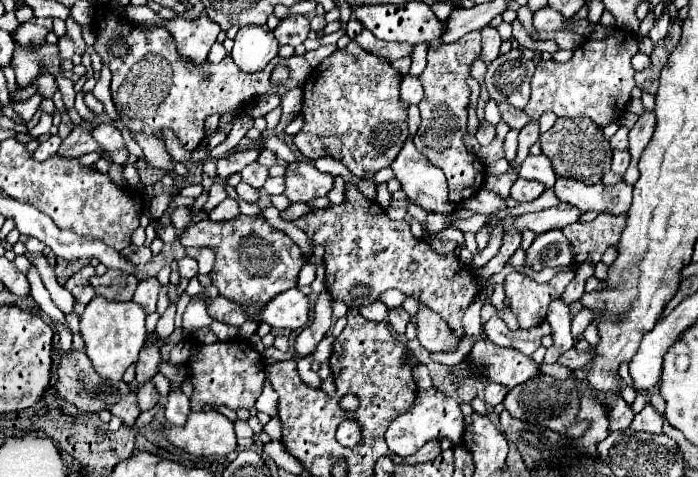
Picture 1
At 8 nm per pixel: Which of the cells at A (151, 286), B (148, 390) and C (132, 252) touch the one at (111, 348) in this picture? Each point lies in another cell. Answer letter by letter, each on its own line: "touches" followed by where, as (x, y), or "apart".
A: touches (140, 305)
B: apart
C: apart

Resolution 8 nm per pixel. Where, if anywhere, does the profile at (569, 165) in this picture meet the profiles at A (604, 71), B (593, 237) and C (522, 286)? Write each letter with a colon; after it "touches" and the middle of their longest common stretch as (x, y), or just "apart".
A: touches (581, 116)
B: apart
C: apart

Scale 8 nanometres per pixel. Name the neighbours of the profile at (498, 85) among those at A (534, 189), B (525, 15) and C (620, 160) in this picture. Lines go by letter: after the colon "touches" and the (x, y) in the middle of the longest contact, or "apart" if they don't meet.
A: apart
B: apart
C: apart

